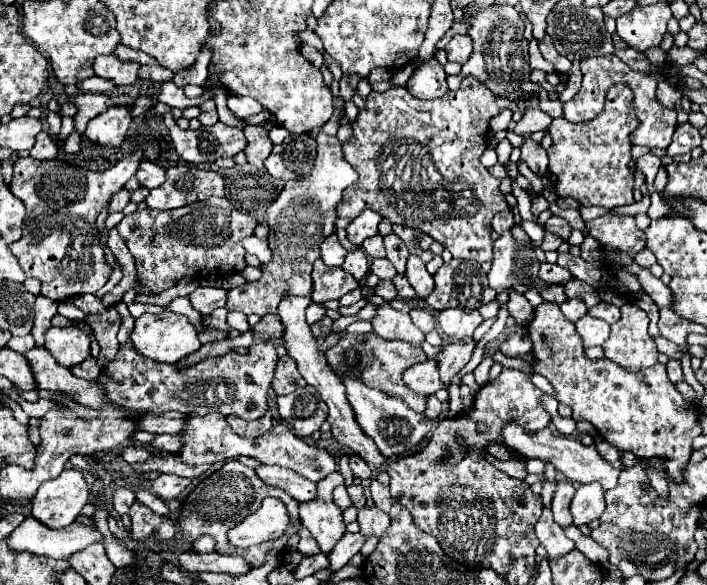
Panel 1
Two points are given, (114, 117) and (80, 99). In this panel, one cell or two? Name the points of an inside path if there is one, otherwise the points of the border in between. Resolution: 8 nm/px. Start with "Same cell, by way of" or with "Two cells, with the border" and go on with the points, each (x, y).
Two cells, with the border (82, 135), (91, 118), (95, 118), (95, 116), (98, 116), (106, 109), (116, 106)

